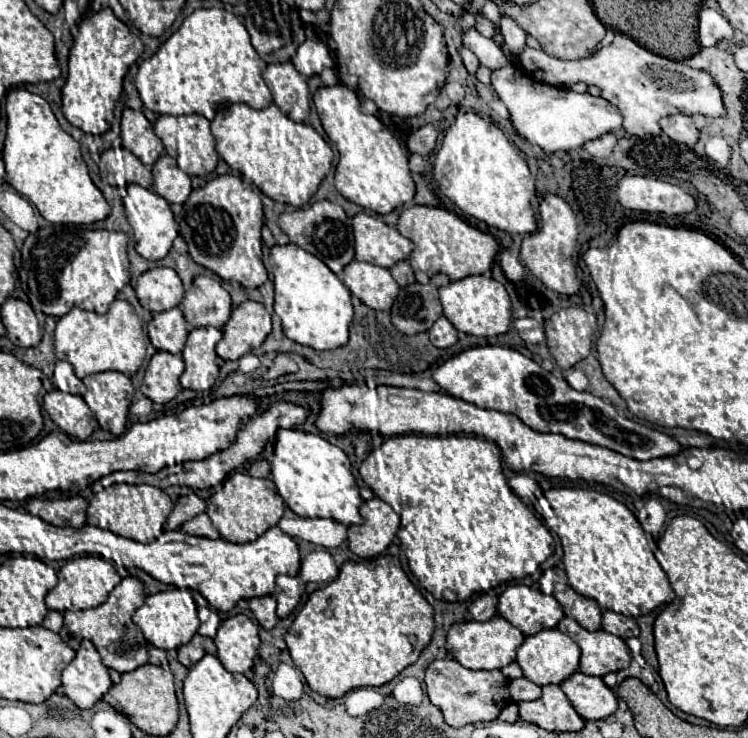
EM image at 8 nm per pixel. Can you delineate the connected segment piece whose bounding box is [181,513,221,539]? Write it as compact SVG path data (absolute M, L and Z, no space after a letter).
M201 513L201 515L193 517L191 521L187 521L185 525L181 525L181 531L187 535L197 535L197 537L207 537L207 539L219 539L221 537L205 513Z

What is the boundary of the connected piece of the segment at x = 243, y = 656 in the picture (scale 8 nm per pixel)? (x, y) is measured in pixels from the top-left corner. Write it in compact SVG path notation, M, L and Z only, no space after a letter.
M235 615L221 623L215 635L217 659L229 673L247 673L257 659L257 625L247 615Z

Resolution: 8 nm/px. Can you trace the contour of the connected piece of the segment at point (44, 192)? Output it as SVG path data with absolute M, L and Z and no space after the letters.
M13 89L7 93L5 111L5 181L23 197L27 197L37 207L41 217L49 223L91 225L109 217L111 207L91 181L87 165L79 151L79 143L59 127L49 103L25 89Z

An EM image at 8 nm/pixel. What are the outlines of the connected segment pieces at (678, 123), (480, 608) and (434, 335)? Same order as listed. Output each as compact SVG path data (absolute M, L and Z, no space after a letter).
M669 115L661 119L661 129L677 143L685 143L693 147L699 141L699 129L695 127L693 119L687 115Z
M487 593L479 595L477 599L471 601L469 613L475 621L489 621L491 617L497 615L497 597L487 595Z
M439 317L433 327L429 329L429 339L435 347L439 349L445 349L445 347L451 347L455 345L457 341L457 329L445 319L445 317Z

